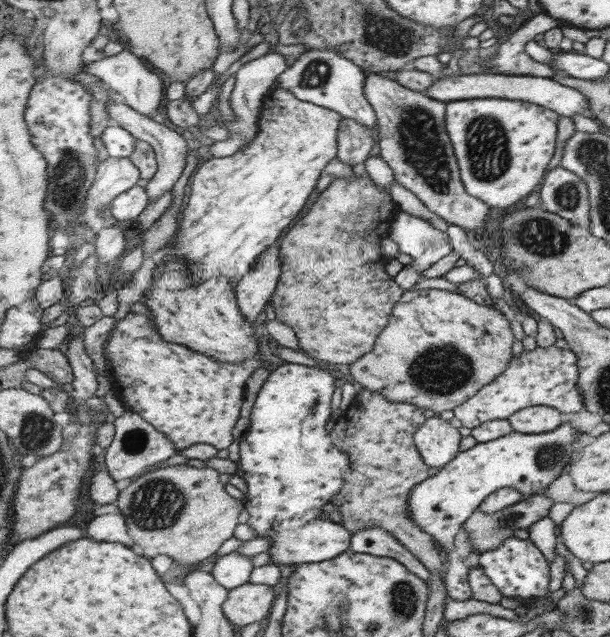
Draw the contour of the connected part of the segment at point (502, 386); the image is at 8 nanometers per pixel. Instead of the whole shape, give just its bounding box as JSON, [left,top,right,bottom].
[453,346,585,430]

